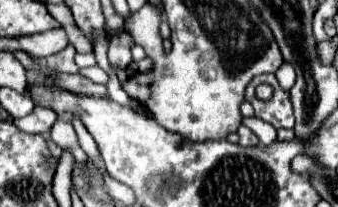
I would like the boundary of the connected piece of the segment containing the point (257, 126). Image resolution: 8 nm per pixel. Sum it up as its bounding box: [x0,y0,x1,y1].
[243,117,277,145]

